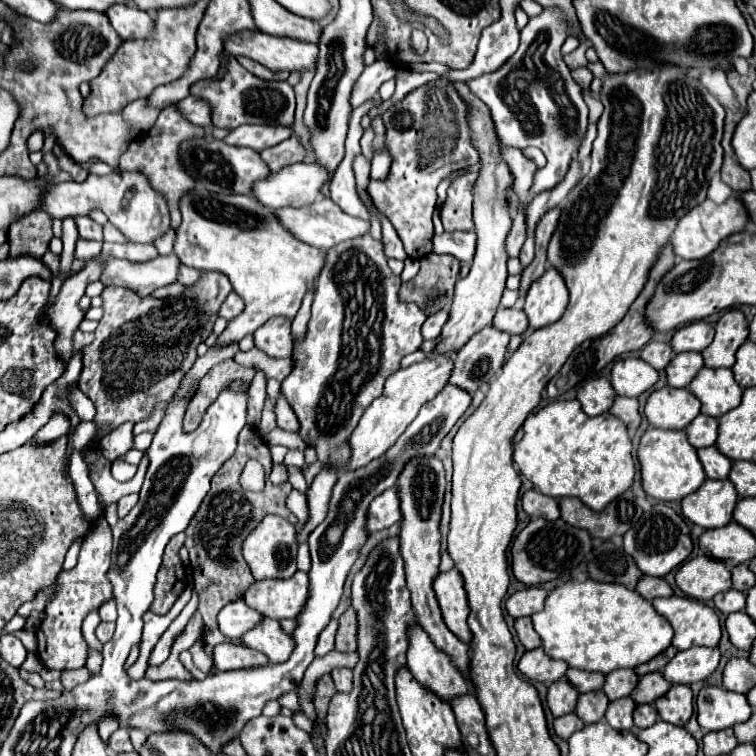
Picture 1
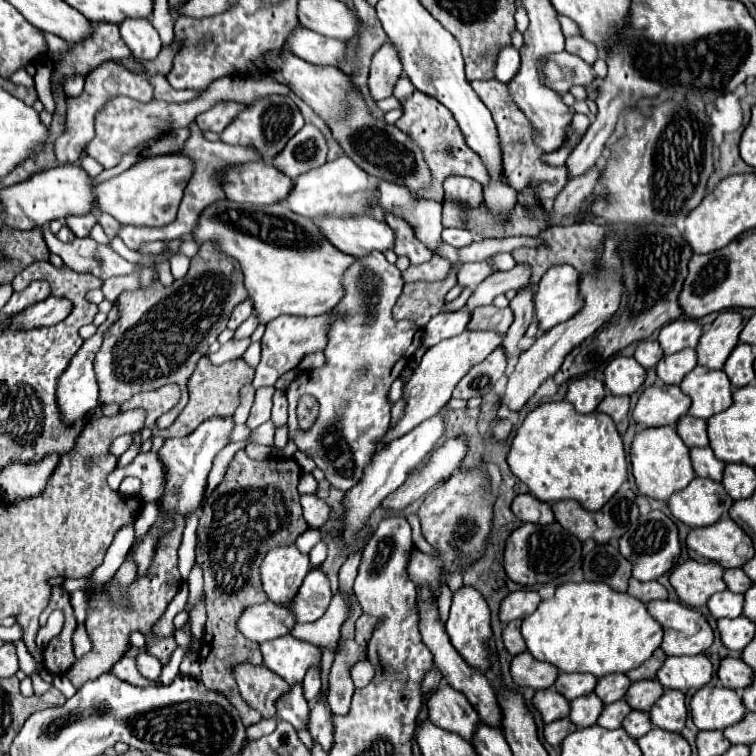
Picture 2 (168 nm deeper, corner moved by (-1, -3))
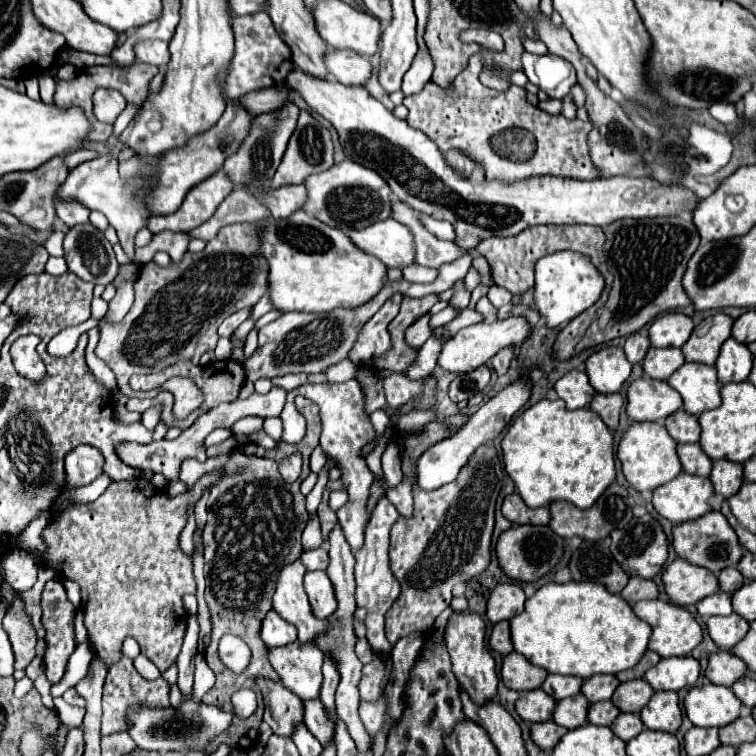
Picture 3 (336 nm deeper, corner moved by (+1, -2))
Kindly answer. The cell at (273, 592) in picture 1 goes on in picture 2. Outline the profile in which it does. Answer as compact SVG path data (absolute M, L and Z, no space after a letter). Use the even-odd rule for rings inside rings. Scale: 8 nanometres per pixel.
M311 569L297 595L289 605L285 605L285 609L295 617L297 623L311 623L327 611L331 597L333 593L325 573L321 569Z

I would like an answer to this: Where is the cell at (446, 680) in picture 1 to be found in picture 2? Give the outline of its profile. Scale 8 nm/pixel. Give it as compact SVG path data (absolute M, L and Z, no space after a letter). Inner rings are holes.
M437 687L425 697L425 705L429 719L435 725L471 741L479 715L463 693L455 691L453 687Z

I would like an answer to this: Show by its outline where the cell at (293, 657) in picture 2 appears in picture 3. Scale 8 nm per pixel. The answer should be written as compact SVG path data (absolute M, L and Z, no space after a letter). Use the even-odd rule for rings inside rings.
M291 642L287 646L271 648L269 660L275 672L281 676L281 682L293 690L301 700L317 700L323 674L323 650L319 646L309 646L303 642Z

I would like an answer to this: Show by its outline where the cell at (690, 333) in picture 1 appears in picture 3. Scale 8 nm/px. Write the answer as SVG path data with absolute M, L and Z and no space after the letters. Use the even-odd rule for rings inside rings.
M681 312L657 316L649 326L649 340L655 348L681 348L693 332L693 320Z

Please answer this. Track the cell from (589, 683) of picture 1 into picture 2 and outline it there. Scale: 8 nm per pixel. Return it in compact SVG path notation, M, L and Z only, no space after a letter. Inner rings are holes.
M559 673L555 681L555 689L569 701L581 695L589 695L595 689L595 685L597 677L591 673Z

